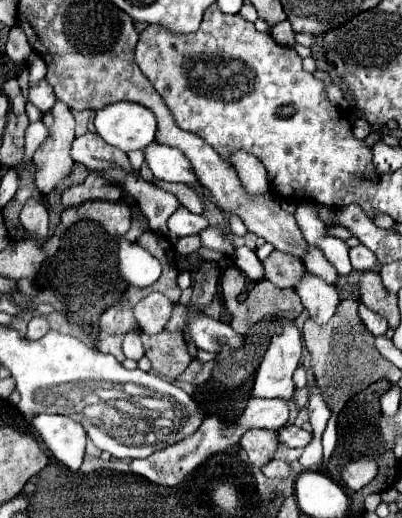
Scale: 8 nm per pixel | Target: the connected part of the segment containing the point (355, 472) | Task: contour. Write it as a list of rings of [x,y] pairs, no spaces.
[[[367,458],[349,462],[349,464],[341,470],[343,482],[345,482],[351,490],[361,490],[365,484],[369,484],[369,482],[375,478],[375,474],[377,474],[377,464],[375,464],[375,460],[367,460]]]

